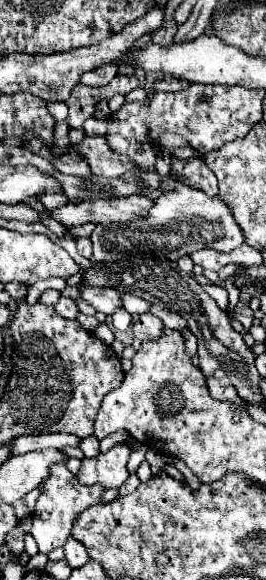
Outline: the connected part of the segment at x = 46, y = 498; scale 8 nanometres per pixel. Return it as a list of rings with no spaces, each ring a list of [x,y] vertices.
[[[63,463],[59,467],[51,467],[51,477],[41,487],[43,487],[43,493],[37,499],[35,511],[31,515],[33,517],[31,535],[37,541],[39,551],[49,553],[49,551],[65,545],[67,537],[71,535],[75,517],[79,517],[79,513],[83,513],[87,507],[91,507],[99,501],[103,487],[83,487],[83,485],[79,485],[77,477],[73,473],[69,473]]]

